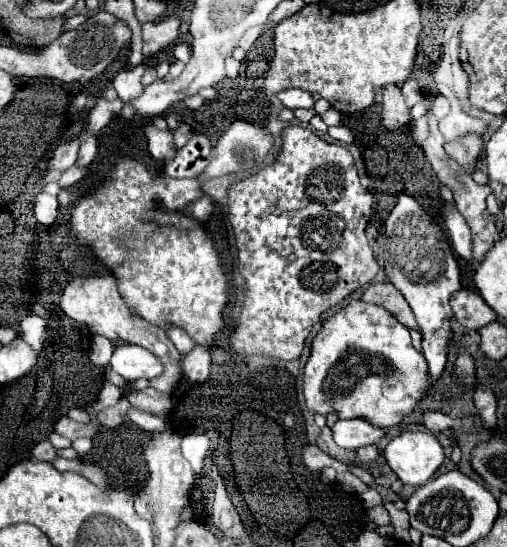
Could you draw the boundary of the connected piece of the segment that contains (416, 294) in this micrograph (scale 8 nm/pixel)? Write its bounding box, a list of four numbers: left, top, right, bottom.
[384,194,460,382]

